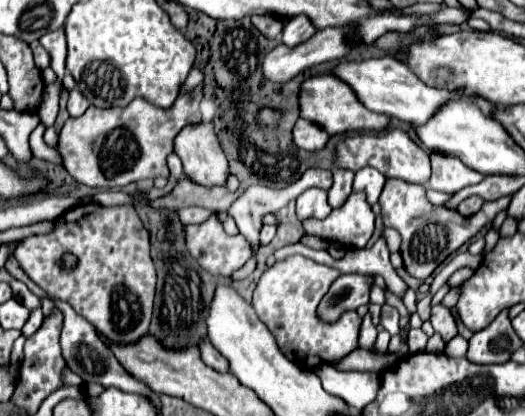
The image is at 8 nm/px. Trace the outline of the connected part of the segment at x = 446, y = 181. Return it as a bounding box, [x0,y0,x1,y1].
[428,153,484,193]

